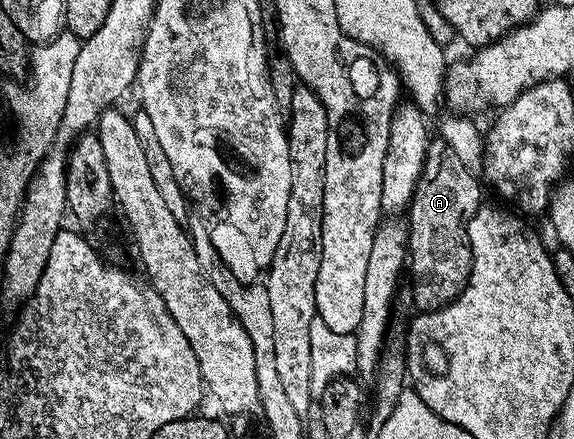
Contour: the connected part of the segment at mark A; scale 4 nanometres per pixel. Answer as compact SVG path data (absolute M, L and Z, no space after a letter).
M436 138L429 143L424 169L406 209L410 276L412 272L410 287L413 302L420 312L436 312L453 304L468 284L472 273L468 223L482 206L481 181L472 176L475 176L473 169L462 166L458 154L450 150L445 140Z

